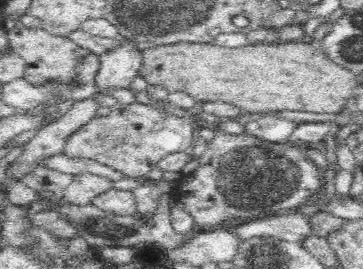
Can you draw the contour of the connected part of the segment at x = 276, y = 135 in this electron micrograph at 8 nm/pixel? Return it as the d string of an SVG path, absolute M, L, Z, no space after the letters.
M274 113L261 115L255 121L245 125L247 135L253 135L263 141L271 143L285 143L290 139L300 122L285 117L275 117Z

